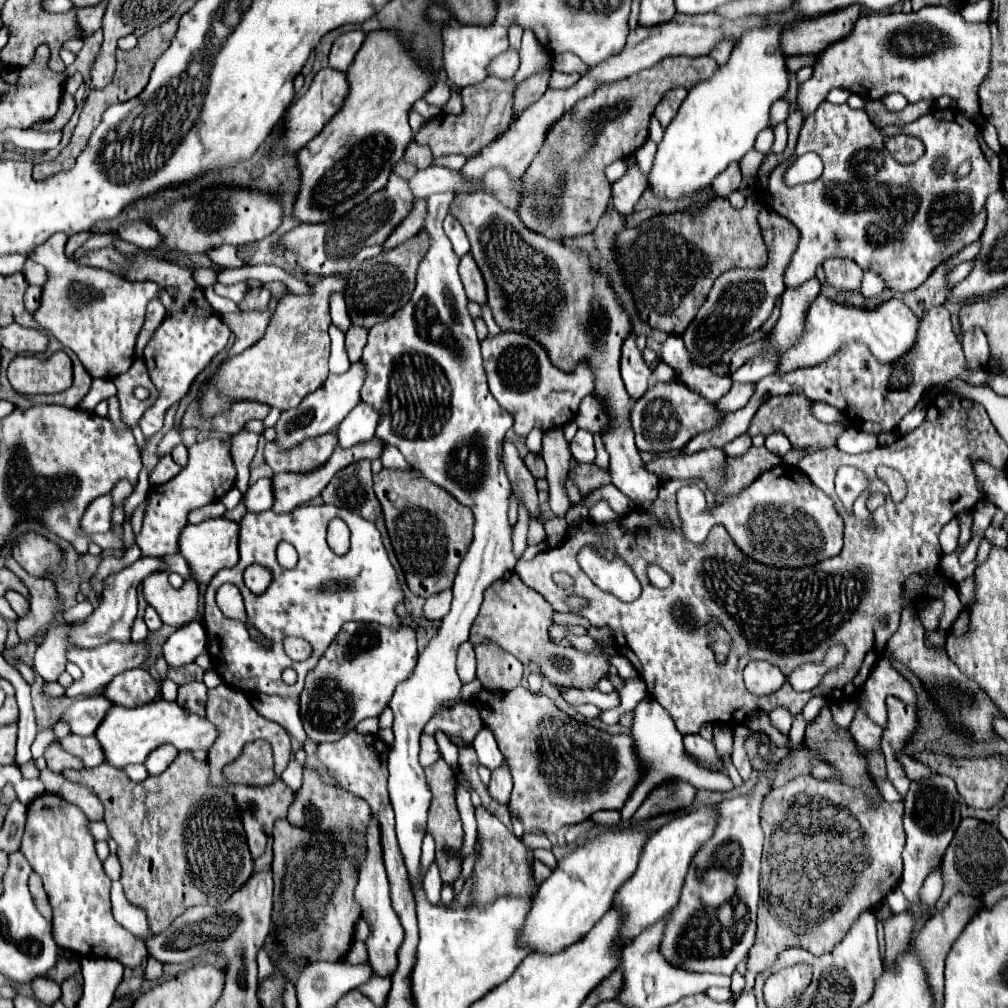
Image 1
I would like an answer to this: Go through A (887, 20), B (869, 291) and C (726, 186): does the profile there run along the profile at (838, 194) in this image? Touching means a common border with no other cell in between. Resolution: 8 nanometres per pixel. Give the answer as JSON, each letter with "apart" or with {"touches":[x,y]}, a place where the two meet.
{"A":{"touches":[961,113]},"B":{"touches":[872,272]},"C":"apart"}

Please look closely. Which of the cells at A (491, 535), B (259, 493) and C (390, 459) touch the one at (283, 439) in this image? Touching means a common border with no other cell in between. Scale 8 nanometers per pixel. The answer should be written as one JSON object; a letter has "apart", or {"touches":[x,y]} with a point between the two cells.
{"A":{"touches":[363,380]},"B":"apart","C":"apart"}

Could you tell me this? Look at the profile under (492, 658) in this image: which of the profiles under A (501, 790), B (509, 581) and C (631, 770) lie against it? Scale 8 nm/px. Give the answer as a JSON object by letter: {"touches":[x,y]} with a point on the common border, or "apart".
{"A":"apart","B":{"touches":[502,648]},"C":{"touches":[502,691]}}

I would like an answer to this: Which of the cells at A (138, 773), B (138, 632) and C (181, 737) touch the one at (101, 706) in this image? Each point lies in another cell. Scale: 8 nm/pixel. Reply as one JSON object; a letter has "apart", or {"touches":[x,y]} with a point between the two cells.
{"A":"apart","B":"apart","C":{"touches":[102,719]}}

